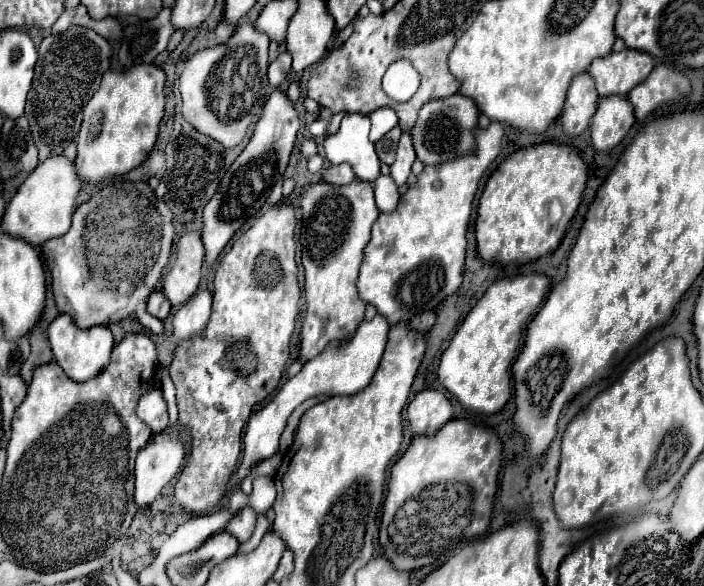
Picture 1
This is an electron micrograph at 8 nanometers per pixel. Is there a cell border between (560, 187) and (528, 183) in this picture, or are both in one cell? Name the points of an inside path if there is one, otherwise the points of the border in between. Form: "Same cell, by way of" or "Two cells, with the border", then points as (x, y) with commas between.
Same cell, by way of (544, 194)

